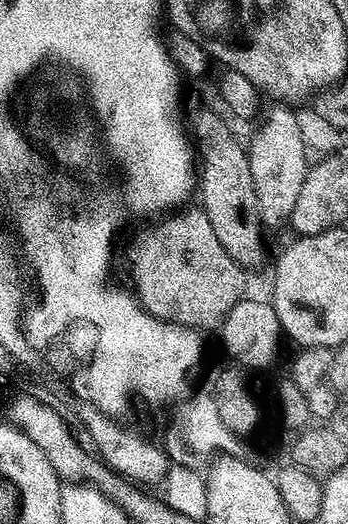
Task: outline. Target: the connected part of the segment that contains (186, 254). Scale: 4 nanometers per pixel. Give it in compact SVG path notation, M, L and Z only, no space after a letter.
M198 206L190 207L156 218L152 227L143 227L132 237L127 247L127 267L135 286L133 294L139 306L167 323L218 328L229 309L244 298L245 271L225 253L207 214Z

